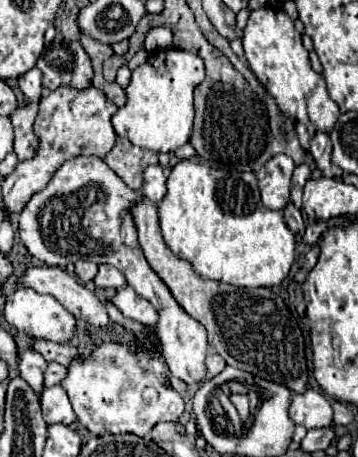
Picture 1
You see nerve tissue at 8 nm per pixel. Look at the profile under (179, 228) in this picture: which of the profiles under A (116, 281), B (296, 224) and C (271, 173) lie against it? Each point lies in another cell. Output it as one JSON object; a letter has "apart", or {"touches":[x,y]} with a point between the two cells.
{"A":"apart","B":{"touches":[288,225]},"C":{"touches":[260,196]}}

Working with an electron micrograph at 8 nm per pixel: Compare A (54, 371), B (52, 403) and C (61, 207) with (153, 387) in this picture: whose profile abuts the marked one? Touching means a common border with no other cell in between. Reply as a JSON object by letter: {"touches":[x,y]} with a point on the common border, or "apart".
{"A":{"touches":[65,376]},"B":{"touches":[69,401]},"C":{"touches":[163,358]}}

